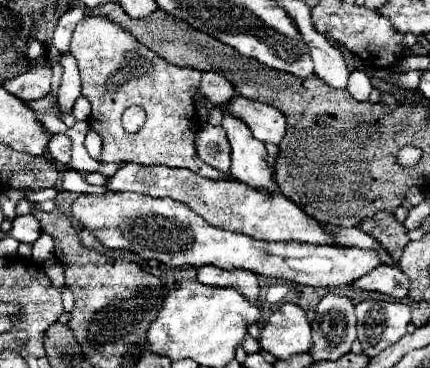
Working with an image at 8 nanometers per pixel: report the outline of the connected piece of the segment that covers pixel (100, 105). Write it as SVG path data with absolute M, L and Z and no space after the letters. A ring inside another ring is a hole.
M83 17L73 31L69 51L81 71L81 93L93 105L87 123L101 135L101 163L131 161L141 165L185 167L207 179L229 179L229 175L217 173L213 167L205 165L195 151L193 139L199 129L199 119L193 103L203 97L199 91L201 71L167 63L151 49L137 43L129 31L103 17ZM131 105L143 107L147 113L145 125L133 135L121 127L121 115Z

